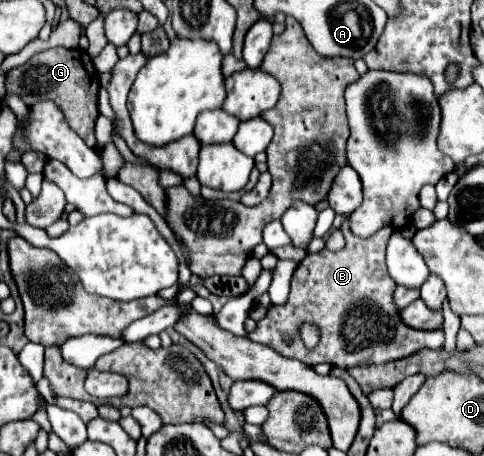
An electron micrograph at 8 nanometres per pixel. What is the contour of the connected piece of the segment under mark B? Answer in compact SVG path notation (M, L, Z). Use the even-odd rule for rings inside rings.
M344 214L340 230L346 238L346 246L340 252L322 250L318 254L306 254L292 276L286 304L270 306L248 338L308 366L316 366L320 362L340 368L386 364L390 360L412 356L424 348L440 350L444 346L444 332L422 332L408 328L400 320L400 312L392 302L396 284L386 272L384 256L388 236L392 236L394 228L380 228L376 236L368 236L368 240L364 240L360 236L352 236L350 214ZM302 322L314 322L320 326L322 338L314 350L306 350L298 340L298 326Z

